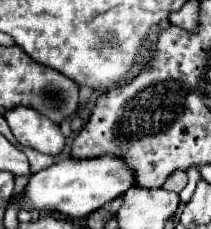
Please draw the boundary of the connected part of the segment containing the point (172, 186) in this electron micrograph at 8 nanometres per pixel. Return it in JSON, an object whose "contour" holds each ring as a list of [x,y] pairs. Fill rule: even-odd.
{"contour":[[[177,170],[177,174],[171,174],[171,176],[165,180],[165,184],[163,184],[161,188],[173,190],[173,192],[181,192],[181,190],[185,188],[185,184],[187,184],[185,172],[179,172],[179,170]]]}

